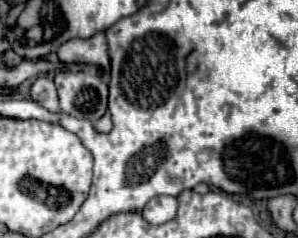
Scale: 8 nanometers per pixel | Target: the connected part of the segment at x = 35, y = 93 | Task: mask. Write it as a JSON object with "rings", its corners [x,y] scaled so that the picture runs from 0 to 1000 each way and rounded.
{"rings":[[[131,324],[117,340],[117,366],[104,366],[104,416],[164,466],[185,466],[185,475],[198,466],[198,416],[191,416],[185,357],[158,324]]]}

